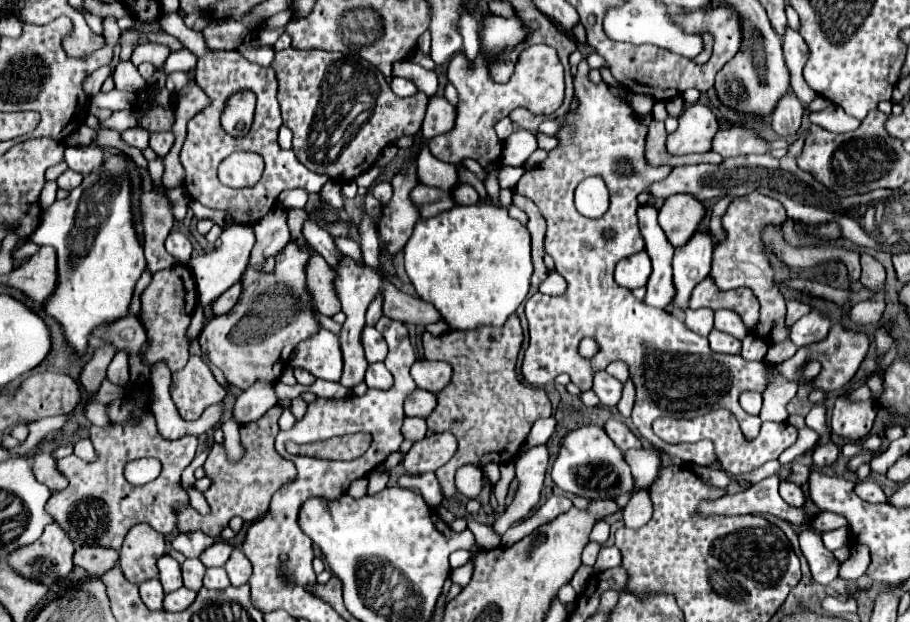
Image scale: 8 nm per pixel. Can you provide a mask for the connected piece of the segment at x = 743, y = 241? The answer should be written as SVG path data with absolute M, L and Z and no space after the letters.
M750 193L744 197L736 197L728 205L722 217L722 225L728 233L728 239L716 245L714 257L712 257L712 271L710 271L710 277L716 281L720 289L748 287L754 291L754 295L760 301L760 323L754 335L764 339L768 345L772 345L774 341L788 339L788 331L784 327L786 301L780 293L778 283L774 281L774 271L770 269L770 261L760 243L760 227L782 225L784 221L786 221L786 211L772 197L766 197L762 193Z

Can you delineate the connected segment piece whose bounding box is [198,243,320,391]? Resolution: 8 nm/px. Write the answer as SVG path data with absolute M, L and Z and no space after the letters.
M288 243L286 249L278 253L276 271L272 275L248 269L242 277L244 291L238 303L226 315L214 317L202 329L198 337L200 349L208 355L210 363L224 373L228 385L246 391L258 381L278 381L296 343L312 337L320 329L306 291L306 261L308 253L302 253L294 243Z

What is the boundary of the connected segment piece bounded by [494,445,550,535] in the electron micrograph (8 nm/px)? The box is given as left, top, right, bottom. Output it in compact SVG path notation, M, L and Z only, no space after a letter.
M546 445L530 447L528 451L522 451L516 457L516 461L514 461L516 479L518 479L516 495L514 495L512 503L508 505L506 513L494 521L494 529L500 535L504 535L512 523L524 519L536 507L536 503L540 499L540 489L544 483L548 459L550 459L550 451Z

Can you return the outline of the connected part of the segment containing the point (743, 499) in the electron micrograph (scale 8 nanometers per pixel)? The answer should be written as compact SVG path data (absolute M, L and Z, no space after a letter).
M768 477L736 495L704 499L698 505L698 513L702 517L710 517L710 515L734 517L734 515L744 515L744 513L770 513L794 525L810 521L812 515L806 515L802 509L790 507L782 501L782 497L778 495L778 483L780 483L778 477Z

